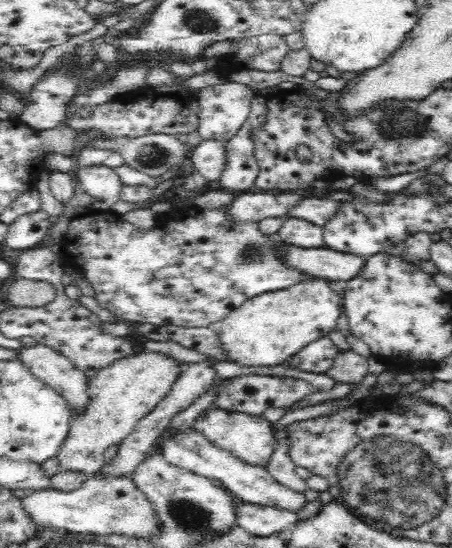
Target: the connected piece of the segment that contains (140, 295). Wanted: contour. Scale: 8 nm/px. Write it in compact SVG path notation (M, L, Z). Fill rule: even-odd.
M225 204L225 206L221 206L221 208L213 208L213 210L205 210L205 209L201 210L195 206L173 205L170 208L170 214L171 214L170 223L166 224L163 228L158 228L155 226L153 228L147 228L147 230L141 230L140 228L137 228L134 224L131 224L130 222L123 220L123 218L121 217L117 218L116 220L107 220L107 218L103 218L103 214L101 214L101 212L95 210L87 214L83 214L79 217L76 217L71 222L69 222L68 229L67 232L65 233L64 239L60 242L60 245L62 246L61 255L63 257L63 261L65 262L65 265L68 265L74 270L77 270L80 273L82 273L82 275L86 278L86 280L89 283L91 283L91 286L95 291L94 298L99 303L99 306L106 308L107 310L111 311L113 314L116 314L121 321L129 321L130 323L149 323L155 326L175 325L185 328L195 328L195 327L206 327L209 325L217 324L223 317L230 315L231 312L233 312L236 308L239 308L246 300L249 300L254 296L259 296L260 294L266 292L283 290L284 288L289 288L291 285L297 284L298 282L308 281L309 279L315 279L313 276L309 276L308 274L302 274L302 272L299 272L294 268L287 267L287 265L285 265L285 261L283 261L283 256L285 256L283 255L283 246L289 246L289 244L284 244L284 242L282 242L278 238L277 234L276 235L263 234L259 230L257 222L235 222L234 220L231 220L228 213L228 206L229 204Z

